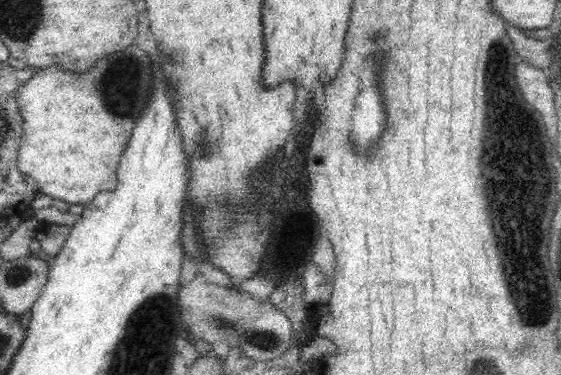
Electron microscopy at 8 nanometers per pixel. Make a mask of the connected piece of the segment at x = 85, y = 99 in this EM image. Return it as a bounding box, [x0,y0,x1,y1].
[16,61,135,204]

